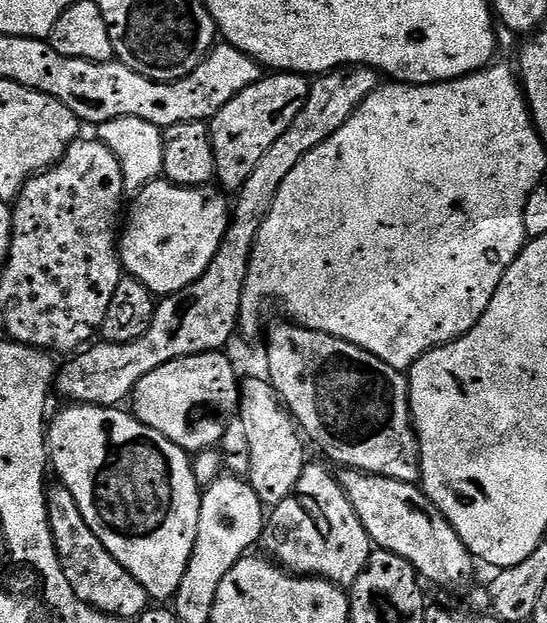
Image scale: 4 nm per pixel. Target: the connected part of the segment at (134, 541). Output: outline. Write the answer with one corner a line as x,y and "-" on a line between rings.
83,404
65,407
46,426
48,457
51,469
56,469
60,477
59,485
74,496
82,520
100,546
131,575
149,599
169,601
182,582
198,536
202,487
196,482
189,455
154,436
127,409

